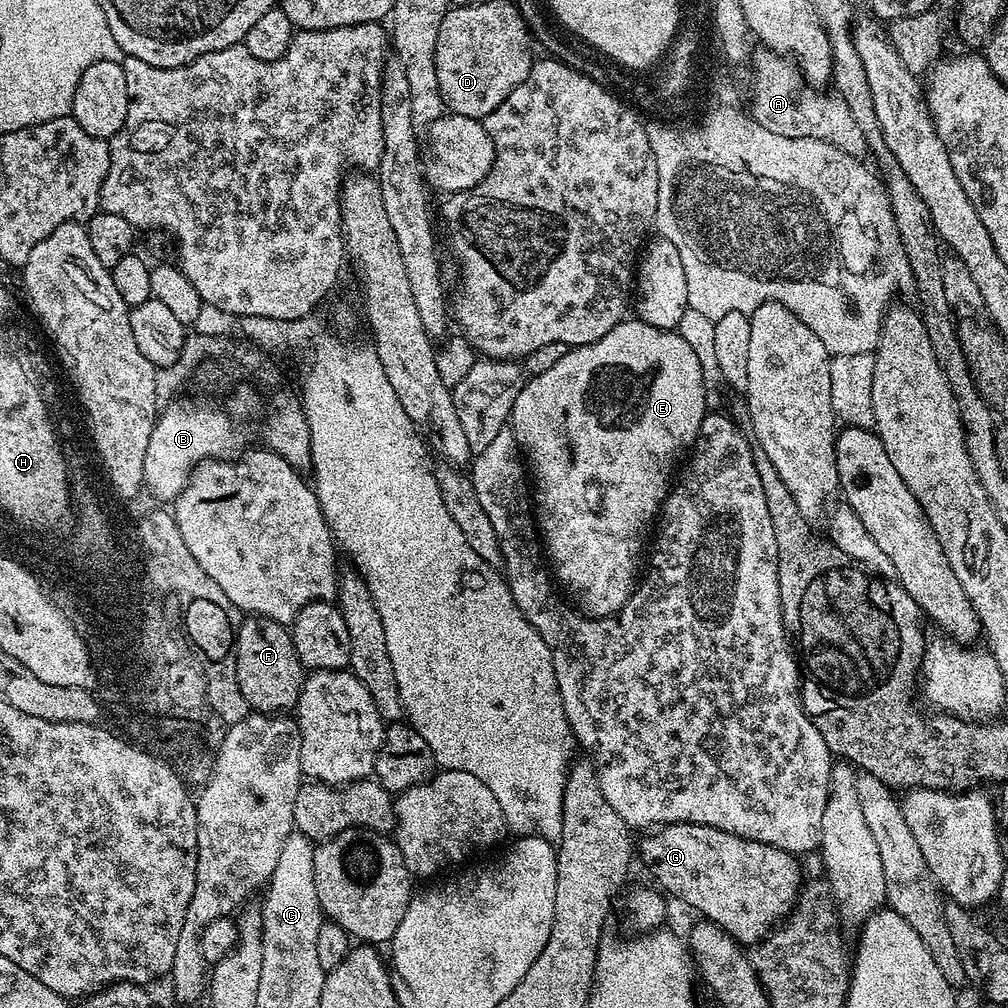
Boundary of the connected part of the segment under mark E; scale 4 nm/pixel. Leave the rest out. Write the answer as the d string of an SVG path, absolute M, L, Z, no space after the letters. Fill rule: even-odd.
M625 319L618 326L614 326L614 330L610 330L610 334L598 338L598 342L573 347L564 358L559 359L554 366L551 366L550 370L531 377L520 389L510 417L510 431L516 435L516 441L520 443L523 455L529 461L533 460L533 464L530 464L530 472L534 477L534 504L538 509L538 528L542 533L542 548L546 553L547 563L550 565L555 579L559 583L561 580L568 587L568 592L572 595L573 600L571 603L583 615L593 618L616 615L620 611L620 607L632 597L638 583L638 573L642 568L640 551L646 548L646 540L645 544L643 540L644 528L650 527L649 529L651 529L653 527L664 498L668 495L670 485L674 480L672 463L675 462L676 456L682 455L684 451L685 455L695 445L696 435L706 415L706 409L704 409L704 368L700 365L700 356L692 349L691 342L686 337L679 336L679 331L655 328L631 319Z

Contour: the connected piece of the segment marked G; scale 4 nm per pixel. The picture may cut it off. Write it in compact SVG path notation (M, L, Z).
M665 824L641 836L644 837L638 840L638 860L657 880L655 883L669 897L672 895L674 899L689 904L694 911L701 912L707 923L717 924L741 946L759 944L792 911L800 897L802 864L791 852L762 842L743 840L741 836L701 824Z

